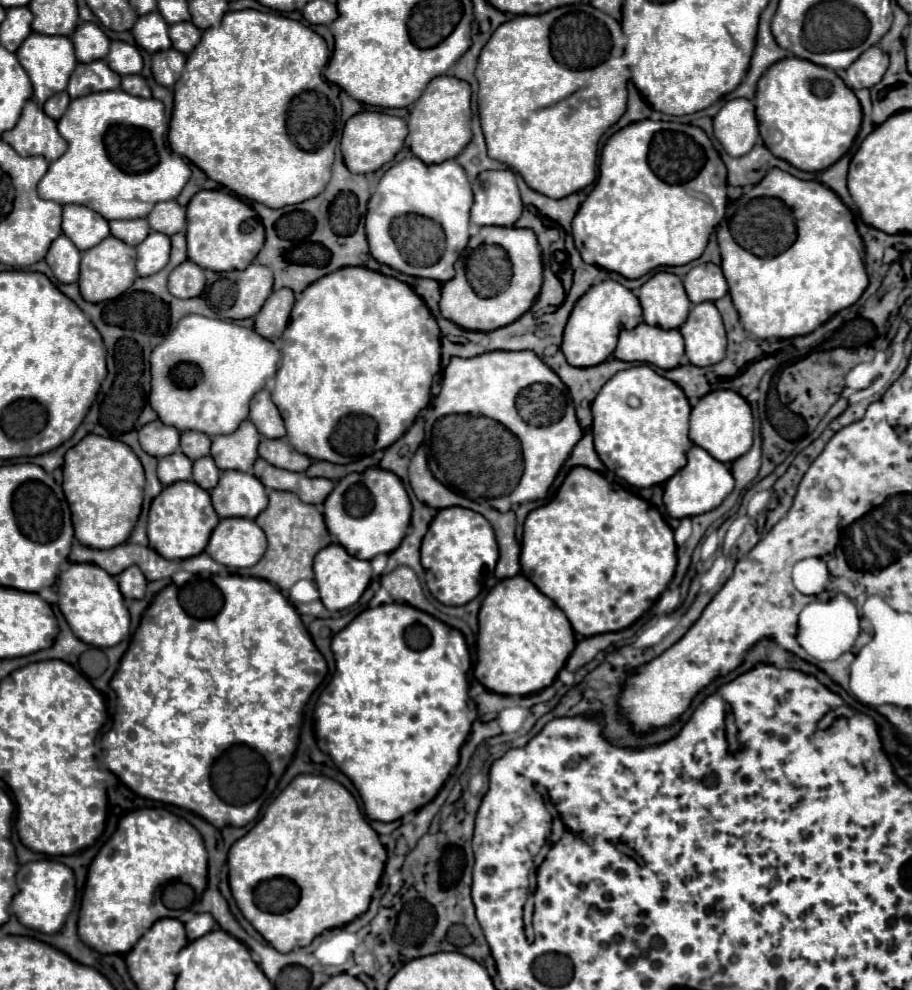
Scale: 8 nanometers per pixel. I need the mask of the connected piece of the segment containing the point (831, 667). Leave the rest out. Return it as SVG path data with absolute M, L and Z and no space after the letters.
M848 651L848 655L842 655L840 659L832 663L816 663L822 671L826 671L836 683L840 683L844 689L848 689L848 673L850 673L850 663L854 661L854 653Z

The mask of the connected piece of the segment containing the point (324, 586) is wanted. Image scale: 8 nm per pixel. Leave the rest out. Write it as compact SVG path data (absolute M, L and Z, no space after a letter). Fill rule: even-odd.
M332 543L328 545L328 549L320 549L320 553L316 553L314 575L316 575L314 579L320 593L320 601L324 603L324 607L330 611L340 611L360 599L360 595L364 593L364 589L372 579L372 567L368 561L352 557L342 545Z

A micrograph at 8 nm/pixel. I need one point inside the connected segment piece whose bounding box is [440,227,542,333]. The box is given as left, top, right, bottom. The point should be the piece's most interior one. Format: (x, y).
(467, 309)

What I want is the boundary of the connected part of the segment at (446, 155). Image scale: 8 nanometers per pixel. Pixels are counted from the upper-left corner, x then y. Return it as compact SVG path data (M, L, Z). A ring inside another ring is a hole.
M450 75L434 77L428 83L428 89L424 89L420 101L409 107L406 123L410 135L407 135L405 145L424 163L442 163L446 159L454 159L472 139L470 117L470 85Z

